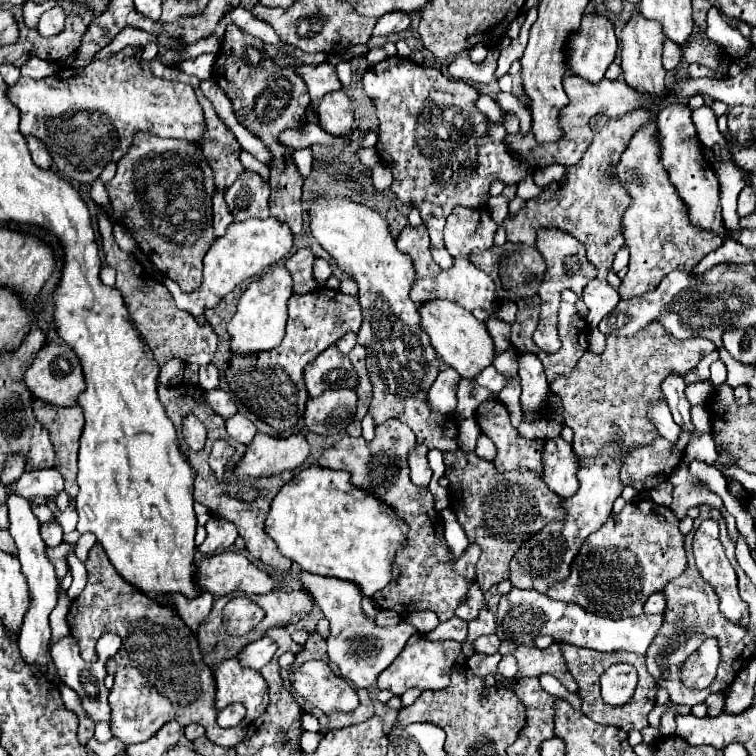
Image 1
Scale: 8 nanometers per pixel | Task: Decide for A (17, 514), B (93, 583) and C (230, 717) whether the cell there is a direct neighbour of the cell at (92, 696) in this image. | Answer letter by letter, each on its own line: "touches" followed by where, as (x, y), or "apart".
A: touches (53, 663)
B: touches (78, 650)
C: apart

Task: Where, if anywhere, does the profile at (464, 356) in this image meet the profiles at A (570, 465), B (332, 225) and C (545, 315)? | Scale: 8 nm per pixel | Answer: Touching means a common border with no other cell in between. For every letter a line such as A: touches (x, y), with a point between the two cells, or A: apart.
A: apart
B: touches (427, 334)
C: apart

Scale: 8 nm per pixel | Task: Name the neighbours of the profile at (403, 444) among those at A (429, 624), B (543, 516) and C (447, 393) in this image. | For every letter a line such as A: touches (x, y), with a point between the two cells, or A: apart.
A: touches (424, 610)
B: touches (478, 558)
C: apart

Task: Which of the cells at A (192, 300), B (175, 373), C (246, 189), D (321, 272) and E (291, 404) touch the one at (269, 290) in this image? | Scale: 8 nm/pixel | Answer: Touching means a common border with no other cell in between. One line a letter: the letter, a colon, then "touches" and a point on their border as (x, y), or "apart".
A: touches (260, 274)
B: apart
C: apart
D: apart
E: touches (279, 343)

